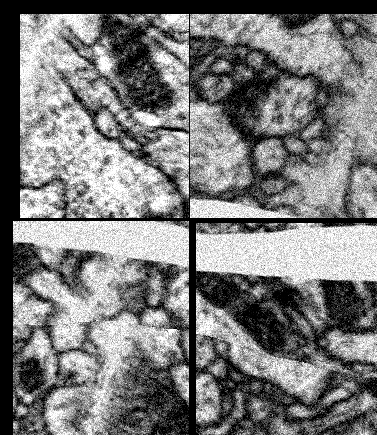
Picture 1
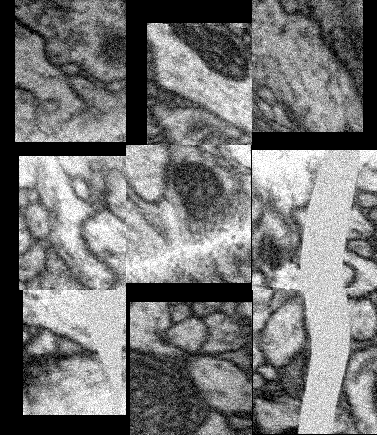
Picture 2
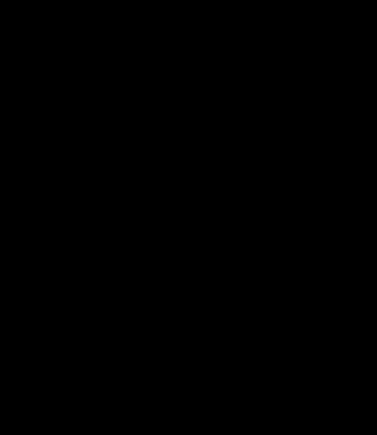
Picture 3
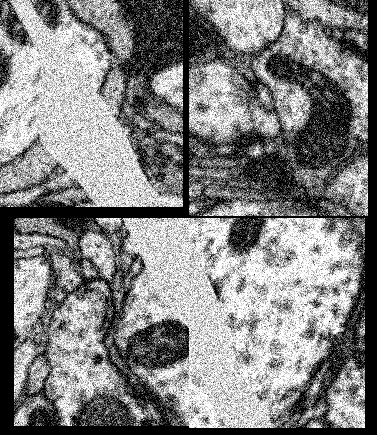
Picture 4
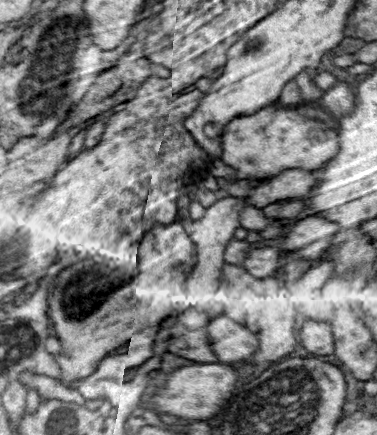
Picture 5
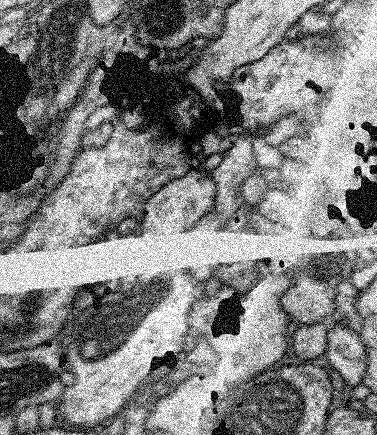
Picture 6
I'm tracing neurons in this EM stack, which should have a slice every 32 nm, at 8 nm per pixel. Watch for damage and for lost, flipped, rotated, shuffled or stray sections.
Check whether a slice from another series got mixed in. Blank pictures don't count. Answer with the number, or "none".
4

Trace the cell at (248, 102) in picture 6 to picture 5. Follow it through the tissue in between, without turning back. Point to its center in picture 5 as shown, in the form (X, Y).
(296, 139)

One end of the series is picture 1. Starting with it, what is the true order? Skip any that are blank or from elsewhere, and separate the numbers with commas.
1, 5, 2, 6

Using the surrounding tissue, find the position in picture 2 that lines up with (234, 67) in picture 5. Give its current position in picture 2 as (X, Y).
(34, 54)

